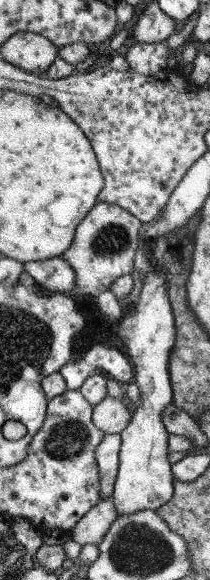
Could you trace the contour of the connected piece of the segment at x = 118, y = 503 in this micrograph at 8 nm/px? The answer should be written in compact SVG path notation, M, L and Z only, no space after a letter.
M150 271L143 278L140 288L133 312L123 315L117 328L117 336L121 338L125 354L129 356L133 381L139 388L139 406L132 408L130 420L119 434L118 468L110 496L117 516L129 516L141 510L157 510L169 500L175 479L167 461L168 432L161 424L161 412L172 402L167 360L175 340L165 276L161 272Z

